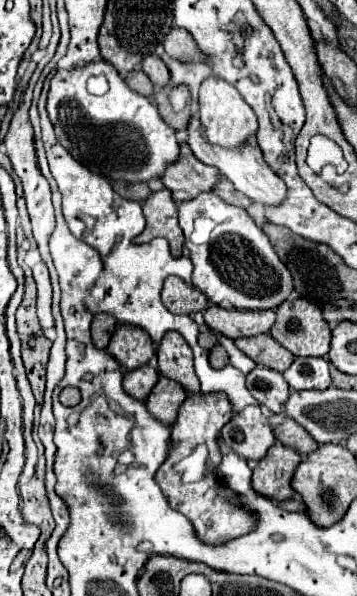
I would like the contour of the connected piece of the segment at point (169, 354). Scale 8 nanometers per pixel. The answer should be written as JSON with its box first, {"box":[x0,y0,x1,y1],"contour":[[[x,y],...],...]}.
{"box":[157,332,199,396],"contour":[[[167,332],[163,336],[157,350],[157,370],[161,376],[185,386],[189,396],[199,394],[199,380],[193,370],[193,352],[179,332]]]}

